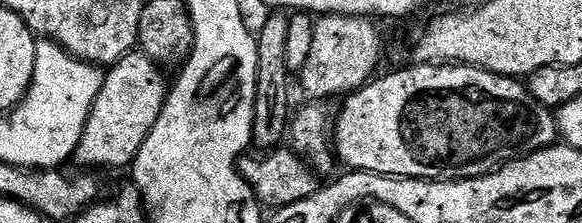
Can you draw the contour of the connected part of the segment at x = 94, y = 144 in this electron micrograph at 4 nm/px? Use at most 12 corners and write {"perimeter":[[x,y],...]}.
{"perimeter":[[144,51],[119,59],[77,141],[93,171],[132,166],[170,86]]}

